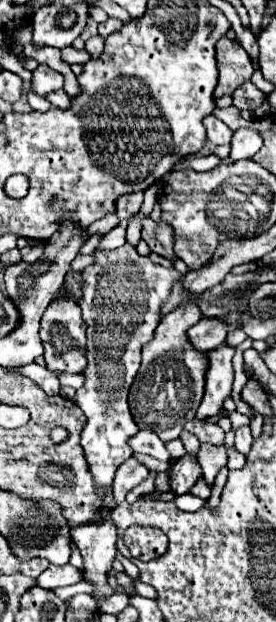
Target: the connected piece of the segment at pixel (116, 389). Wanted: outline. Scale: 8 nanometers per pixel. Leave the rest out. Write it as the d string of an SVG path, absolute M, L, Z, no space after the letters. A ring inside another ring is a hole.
M125 243L119 249L111 251L95 251L95 265L87 267L83 273L85 289L81 299L81 311L83 319L87 321L87 369L85 369L85 385L77 391L75 403L81 407L81 411L87 415L87 425L81 433L81 445L85 449L85 457L89 461L89 469L93 475L93 481L97 487L111 487L117 467L133 455L133 449L129 445L129 439L139 431L137 423L131 417L129 405L127 405L127 393L129 387L139 371L141 361L141 347L151 339L157 323L159 323L159 305L169 297L169 291L177 279L181 279L181 273L177 269L167 269L157 263L153 263L149 257L137 255L135 247Z

